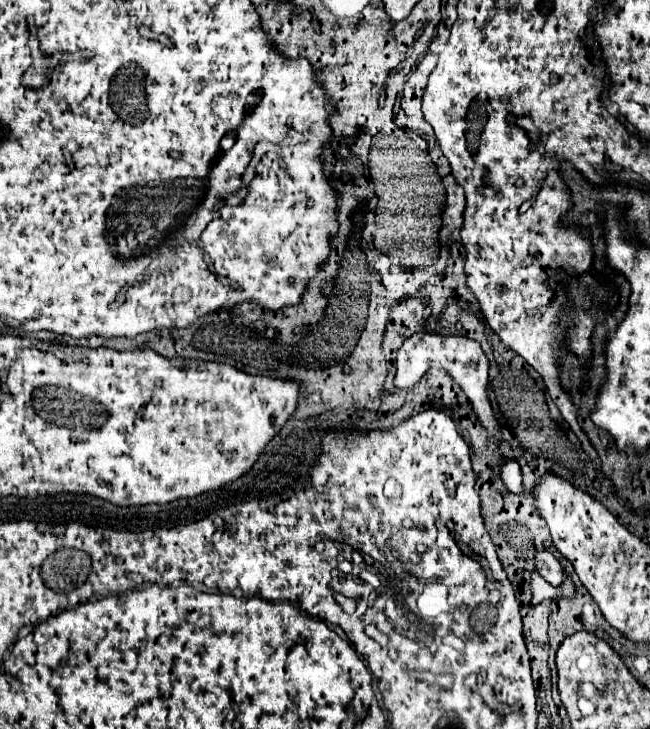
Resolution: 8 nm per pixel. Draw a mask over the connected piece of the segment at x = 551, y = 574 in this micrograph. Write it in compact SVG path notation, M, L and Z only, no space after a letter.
M547 550L539 552L539 554L535 556L535 566L537 566L537 572L539 572L549 584L557 586L557 584L563 582L561 564L559 564L559 560L557 560L551 552L547 552Z

